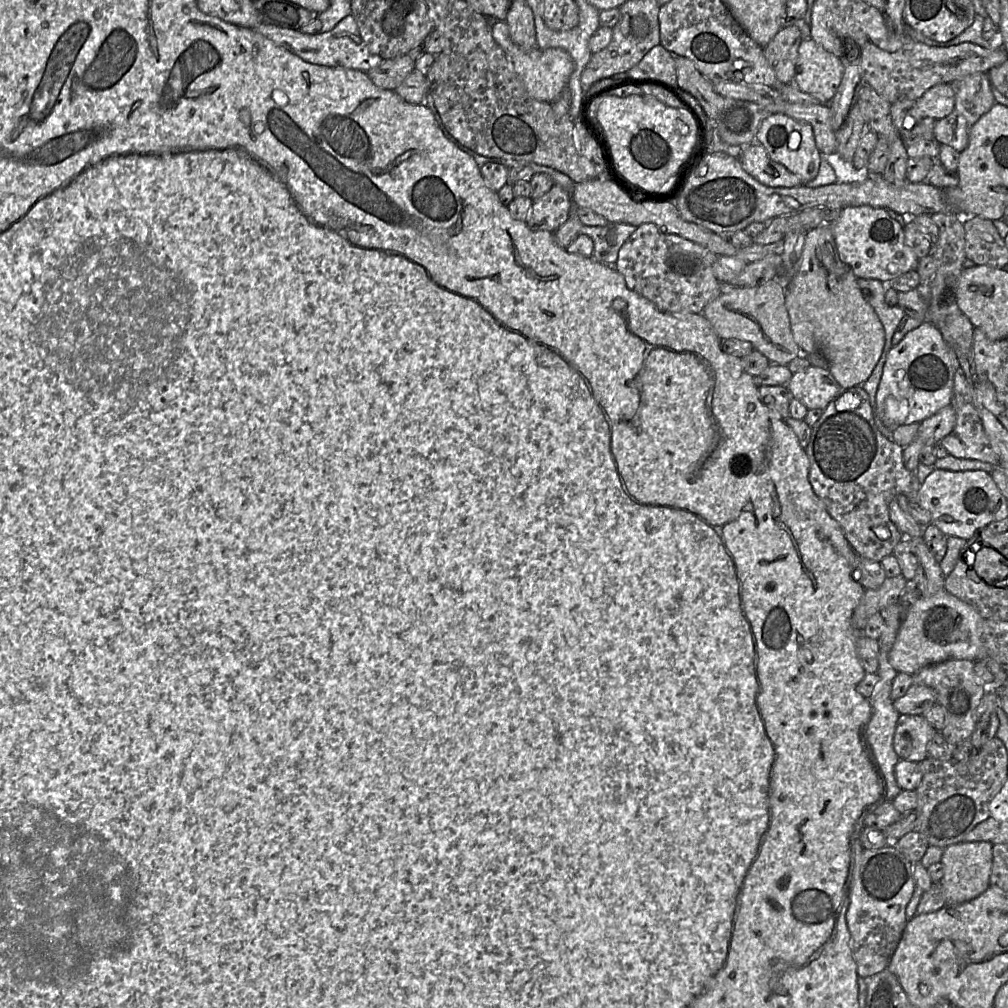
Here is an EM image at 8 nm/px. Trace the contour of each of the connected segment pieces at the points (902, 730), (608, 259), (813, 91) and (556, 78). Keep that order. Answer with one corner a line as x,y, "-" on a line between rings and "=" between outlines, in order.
900,714
893,747
900,759
921,762
927,758
927,746
937,730
923,715
=
575,206
571,208
569,217
579,234
587,235
592,239
594,245
592,258
610,267
615,267
619,249
635,231
636,227
615,222
609,222
605,226
587,226
581,223
575,209
=
812,38
803,39
798,49
794,85
829,105
841,85
844,68
839,57
=
506,21
495,22
491,26
494,40
504,50
507,58
513,64
514,70
523,81
529,95
539,101
554,103
567,87
570,76
574,71
574,61
570,54
561,48
533,48
525,50
515,44
511,37

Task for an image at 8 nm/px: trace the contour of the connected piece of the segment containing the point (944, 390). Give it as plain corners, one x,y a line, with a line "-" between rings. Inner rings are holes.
923,322
909,331
889,351
876,393
875,414
891,430
900,425
920,423
943,408
951,405
954,388
954,369
950,357
950,345
940,330
930,322

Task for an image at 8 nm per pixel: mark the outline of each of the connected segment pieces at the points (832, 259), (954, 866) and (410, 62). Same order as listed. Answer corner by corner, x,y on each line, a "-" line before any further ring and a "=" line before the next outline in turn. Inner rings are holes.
832,223
810,229
805,238
801,263
786,290
786,307
794,341
803,355
820,353
842,389
860,386
872,374
885,345
885,330
875,310
864,298
852,269
840,260
=
988,841
960,842
943,849
944,874
940,881
946,905
958,905
982,894
990,885
993,844
=
408,54
383,60
367,72
368,77
378,87
395,90
415,69
415,60

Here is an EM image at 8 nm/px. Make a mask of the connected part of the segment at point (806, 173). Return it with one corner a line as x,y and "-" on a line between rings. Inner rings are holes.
781,113
769,115
759,127
756,142
766,149
772,160
796,174
802,184
807,184
817,176
822,154
816,146
813,128
809,123
798,121

